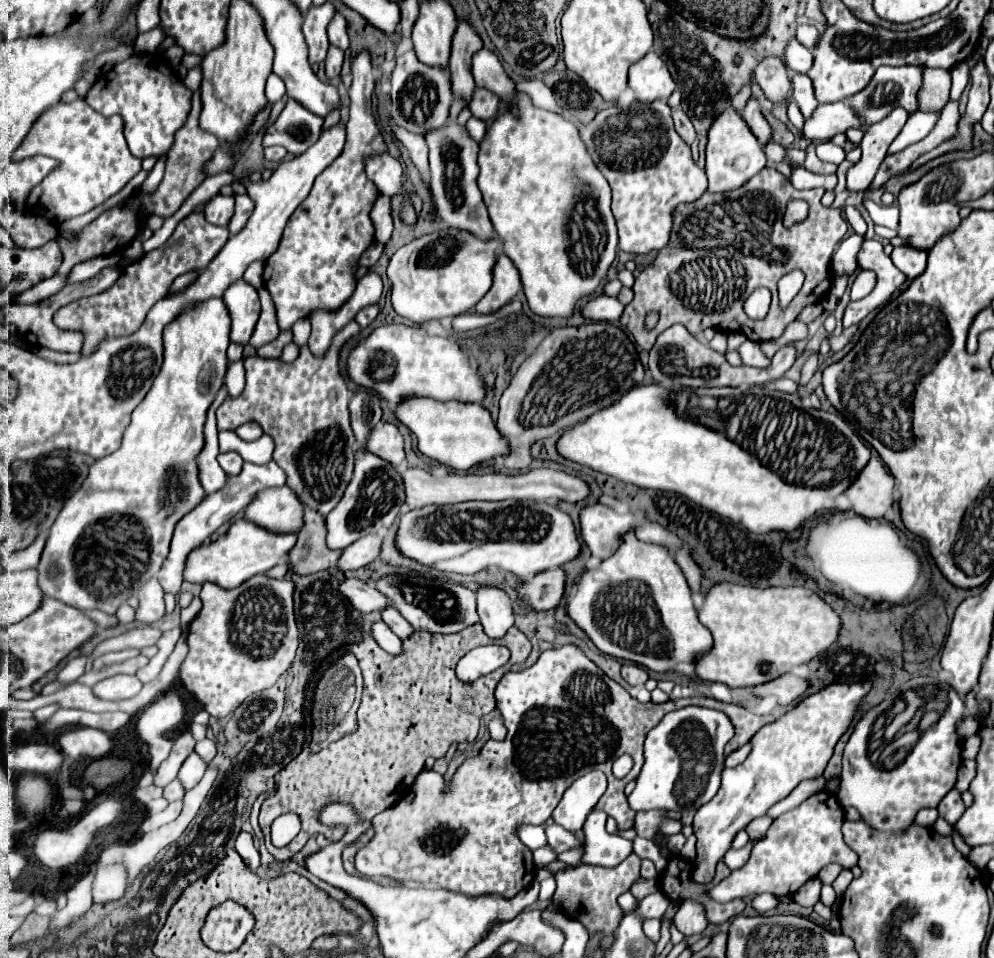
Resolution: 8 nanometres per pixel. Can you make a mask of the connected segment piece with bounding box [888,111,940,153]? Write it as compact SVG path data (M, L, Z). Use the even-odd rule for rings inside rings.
M940 111L938 113L912 113L910 119L906 121L904 129L900 131L900 135L892 141L888 153L896 153L906 149L912 143L922 141L936 125L936 121L940 119Z

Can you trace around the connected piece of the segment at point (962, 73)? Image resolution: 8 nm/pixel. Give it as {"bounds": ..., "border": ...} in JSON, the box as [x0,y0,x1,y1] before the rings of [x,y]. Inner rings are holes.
{"bounds":[950,61,970,101],"border":[[[962,61],[960,65],[952,67],[952,91],[950,91],[950,101],[958,101],[962,91],[966,89],[966,85],[970,83],[970,71],[968,71],[968,63]]]}

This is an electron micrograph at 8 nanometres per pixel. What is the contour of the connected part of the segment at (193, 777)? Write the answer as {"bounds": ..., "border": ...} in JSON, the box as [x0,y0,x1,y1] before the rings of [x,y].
{"bounds":[178,753,208,789],"border":[[[192,753],[186,761],[184,761],[184,765],[182,765],[182,769],[180,769],[180,773],[178,773],[178,779],[180,779],[180,783],[184,785],[184,789],[190,789],[192,785],[196,785],[196,781],[200,781],[200,777],[204,775],[204,769],[206,769],[208,765],[196,755],[196,753]]]}

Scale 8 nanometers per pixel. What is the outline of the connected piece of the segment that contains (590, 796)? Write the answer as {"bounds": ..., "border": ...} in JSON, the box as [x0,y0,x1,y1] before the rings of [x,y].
{"bounds":[552,769,606,831],"border":[[[590,769],[566,789],[560,805],[552,813],[554,823],[562,825],[566,831],[580,831],[604,791],[606,775],[598,769]]]}

